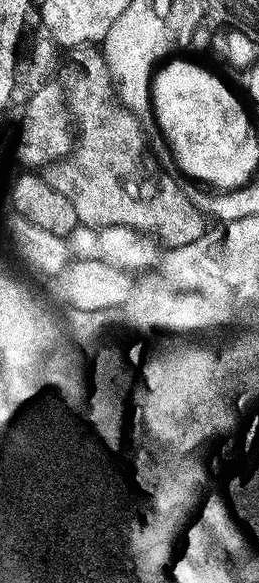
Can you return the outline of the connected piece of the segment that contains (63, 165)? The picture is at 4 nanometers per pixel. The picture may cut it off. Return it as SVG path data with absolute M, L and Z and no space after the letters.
M96 46L74 47L68 52L69 59L73 62L73 72L67 75L67 106L69 108L69 117L75 128L75 142L73 150L69 154L58 161L51 163L44 168L43 178L51 185L51 189L55 189L58 193L63 193L63 197L67 197L67 201L71 201L71 205L75 205L75 213L77 221L83 227L107 227L121 225L130 227L139 233L149 236L150 239L156 241L162 248L176 249L183 245L191 245L191 241L199 241L199 237L203 237L207 230L206 216L201 214L199 209L195 209L195 205L191 205L191 197L187 197L187 193L183 193L181 186L175 181L175 177L171 177L171 173L165 171L166 164L159 162L156 155L153 154L151 140L146 134L146 128L143 126L142 120L138 119L134 113L117 94L117 85L113 82L113 74L109 68L109 63L105 59L104 50L98 49Z

